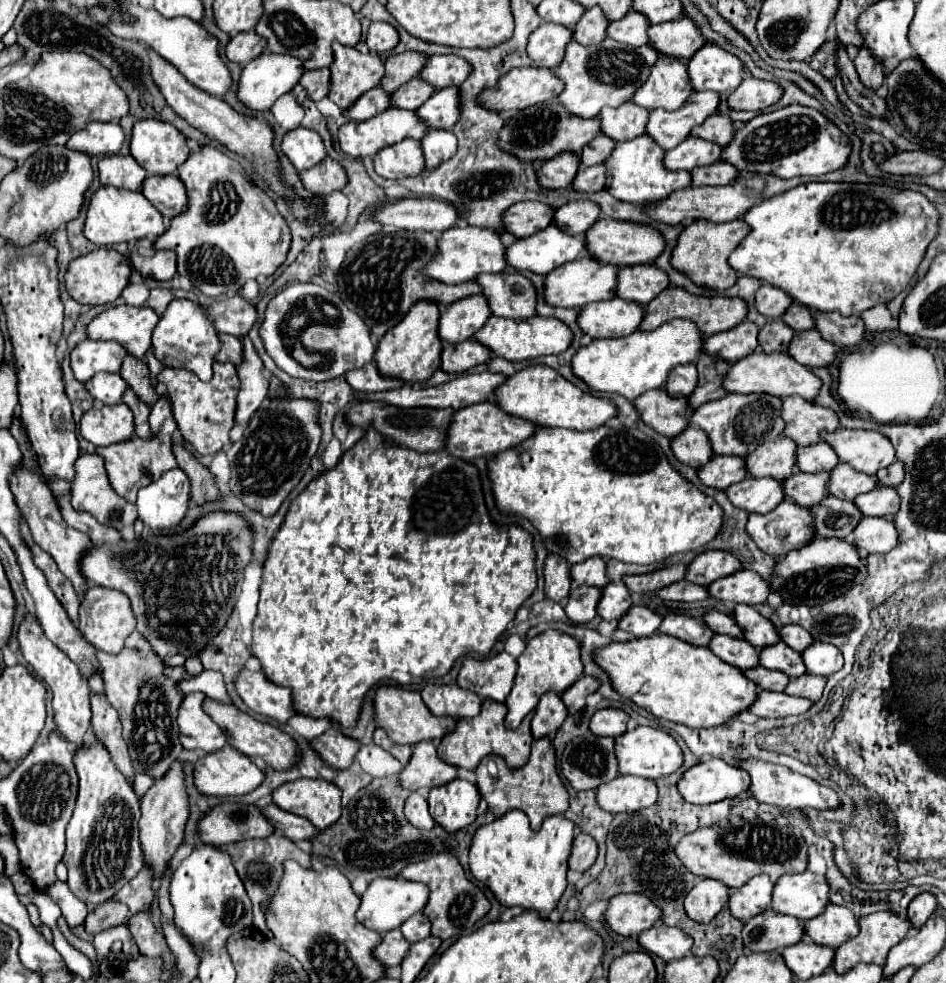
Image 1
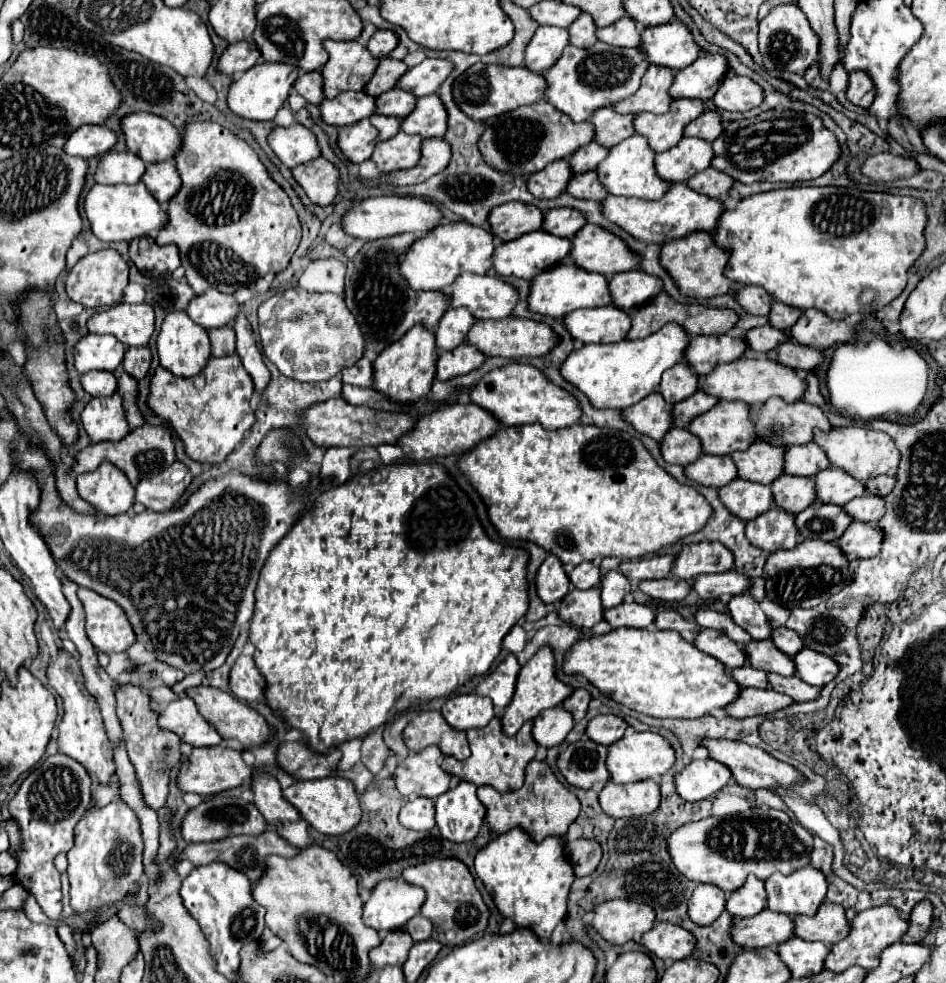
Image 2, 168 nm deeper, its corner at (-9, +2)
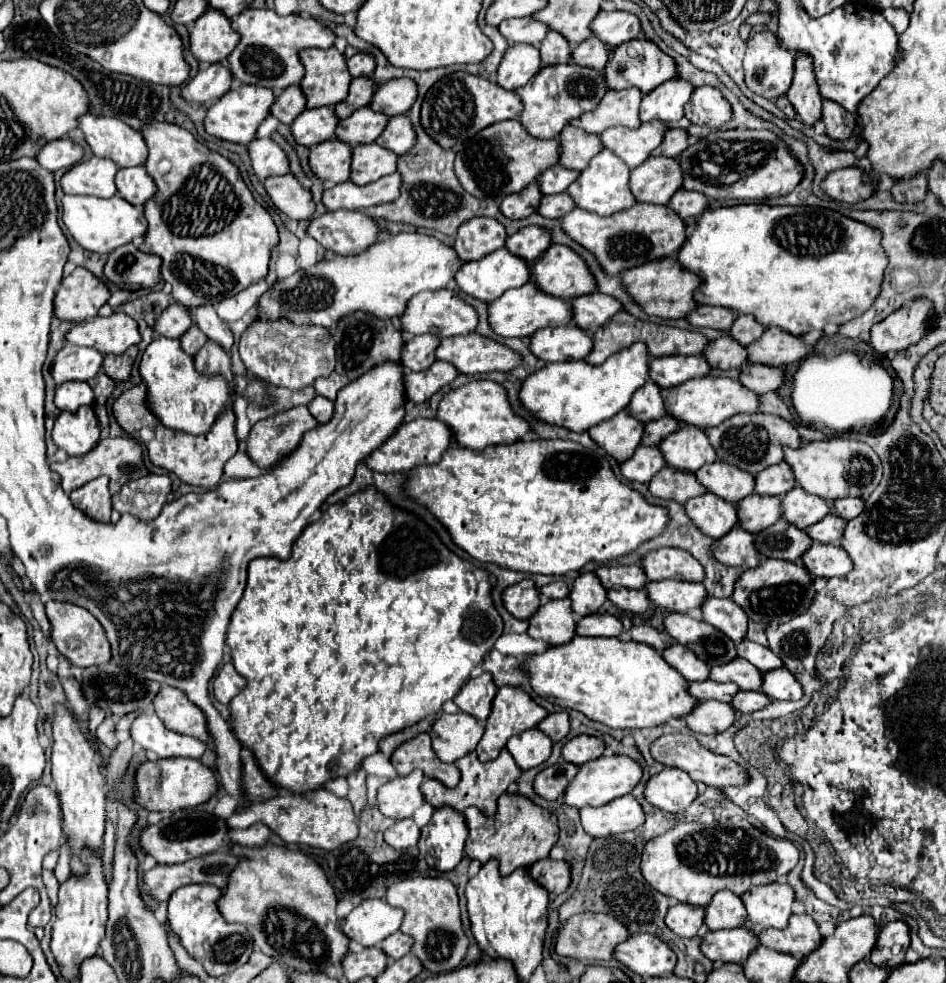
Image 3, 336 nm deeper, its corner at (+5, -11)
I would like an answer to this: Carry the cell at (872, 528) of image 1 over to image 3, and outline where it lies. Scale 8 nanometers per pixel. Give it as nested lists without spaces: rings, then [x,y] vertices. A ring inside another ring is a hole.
[[[812,544],[802,556],[802,566],[814,578],[832,578],[846,576],[852,570],[852,560],[840,546]]]

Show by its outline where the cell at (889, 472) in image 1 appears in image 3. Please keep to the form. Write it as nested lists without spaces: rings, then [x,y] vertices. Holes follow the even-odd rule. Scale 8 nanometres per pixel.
[[[840,498],[832,502],[832,514],[840,516],[842,520],[852,520],[858,516],[864,508],[864,502],[860,498]]]

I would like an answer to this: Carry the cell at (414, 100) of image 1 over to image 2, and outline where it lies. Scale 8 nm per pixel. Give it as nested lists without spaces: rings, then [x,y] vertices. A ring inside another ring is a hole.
[[[394,87],[392,91],[386,91],[376,99],[376,107],[380,115],[396,115],[396,117],[406,117],[412,107],[416,107],[416,97],[408,95],[408,91]]]

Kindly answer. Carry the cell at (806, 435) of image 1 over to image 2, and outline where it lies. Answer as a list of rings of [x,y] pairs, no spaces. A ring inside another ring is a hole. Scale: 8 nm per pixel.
[[[768,399],[760,411],[752,411],[752,419],[756,421],[756,433],[774,445],[800,445],[800,443],[810,443],[814,439],[814,429],[830,431],[832,425],[826,419],[824,411],[818,405],[810,405],[804,401],[796,403],[784,403],[784,399]]]

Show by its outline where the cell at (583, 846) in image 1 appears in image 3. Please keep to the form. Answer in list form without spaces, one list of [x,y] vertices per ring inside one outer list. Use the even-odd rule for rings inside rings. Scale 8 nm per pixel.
[[[538,860],[528,868],[528,874],[550,894],[562,894],[570,884],[570,864],[564,860]]]

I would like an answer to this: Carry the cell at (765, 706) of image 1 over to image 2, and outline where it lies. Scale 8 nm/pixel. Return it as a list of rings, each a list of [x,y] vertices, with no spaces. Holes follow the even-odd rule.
[[[742,689],[740,699],[736,699],[734,703],[730,703],[726,707],[726,711],[736,717],[736,719],[744,719],[744,717],[754,717],[754,715],[770,715],[774,711],[782,711],[790,705],[794,705],[796,701],[790,699],[788,695],[782,695],[774,689]]]

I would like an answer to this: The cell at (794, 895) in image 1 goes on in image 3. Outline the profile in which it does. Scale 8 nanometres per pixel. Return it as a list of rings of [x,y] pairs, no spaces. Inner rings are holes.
[[[764,884],[744,892],[742,902],[748,910],[744,928],[758,936],[764,928],[786,928],[792,914],[794,890],[788,884]]]

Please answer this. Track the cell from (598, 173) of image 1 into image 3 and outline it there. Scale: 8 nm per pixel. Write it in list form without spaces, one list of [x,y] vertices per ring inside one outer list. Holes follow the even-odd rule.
[[[560,192],[552,196],[542,196],[538,214],[546,218],[562,218],[566,212],[570,212],[570,208],[574,208],[574,200],[566,192]]]

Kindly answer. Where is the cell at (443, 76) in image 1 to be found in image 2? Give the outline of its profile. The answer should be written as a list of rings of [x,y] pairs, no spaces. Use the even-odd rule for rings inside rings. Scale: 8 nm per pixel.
[[[424,59],[420,65],[408,69],[400,77],[398,87],[414,93],[416,97],[424,97],[436,93],[450,73],[452,73],[452,63],[448,63],[446,59]]]

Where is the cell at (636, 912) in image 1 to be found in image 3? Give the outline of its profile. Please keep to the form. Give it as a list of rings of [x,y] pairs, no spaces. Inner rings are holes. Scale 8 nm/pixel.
[[[582,912],[576,914],[572,918],[568,918],[556,936],[556,944],[554,950],[558,956],[568,956],[568,958],[576,958],[576,960],[598,960],[598,962],[606,962],[612,960],[614,948],[628,940],[628,930],[624,924],[620,924],[618,920],[614,920],[612,916],[606,914],[596,914],[596,912]]]

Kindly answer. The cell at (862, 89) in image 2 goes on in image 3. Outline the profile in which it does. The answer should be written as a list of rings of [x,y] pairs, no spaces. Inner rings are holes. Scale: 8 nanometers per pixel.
[[[824,100],[822,120],[826,124],[826,136],[832,140],[848,140],[856,124],[856,116],[850,116],[840,104],[832,104],[830,100]]]

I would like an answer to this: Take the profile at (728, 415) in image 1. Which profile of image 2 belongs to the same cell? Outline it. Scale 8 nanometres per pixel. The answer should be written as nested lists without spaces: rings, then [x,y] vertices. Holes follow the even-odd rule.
[[[716,403],[710,411],[694,417],[688,425],[688,429],[700,437],[702,441],[702,449],[704,453],[710,455],[730,455],[732,451],[744,451],[748,449],[754,441],[758,441],[760,437],[756,437],[756,423],[750,417],[750,407],[746,403]]]

